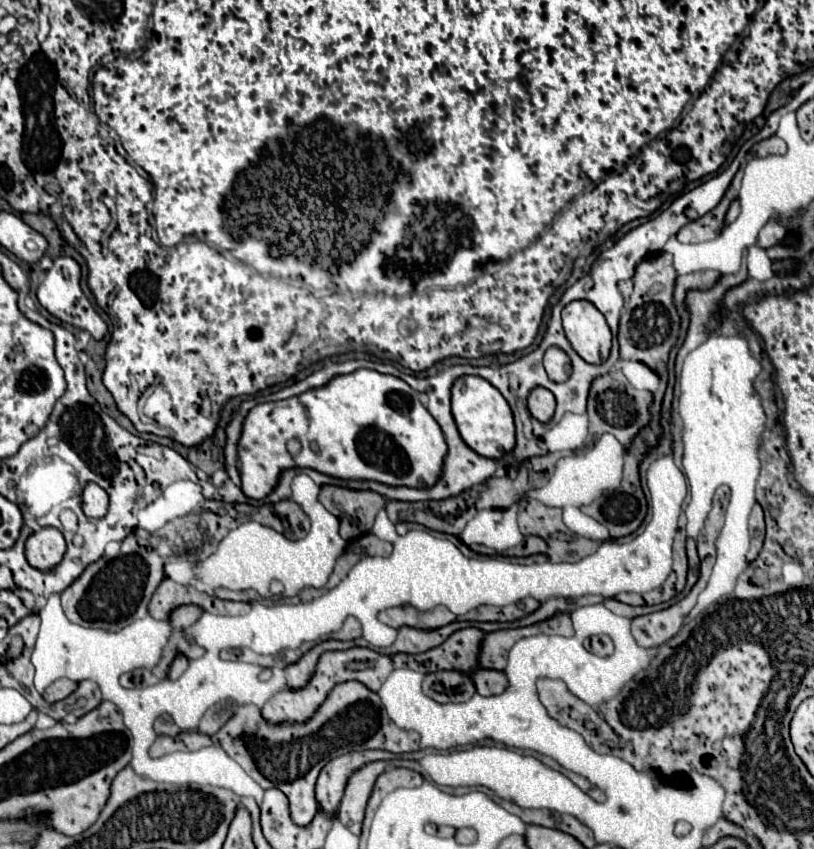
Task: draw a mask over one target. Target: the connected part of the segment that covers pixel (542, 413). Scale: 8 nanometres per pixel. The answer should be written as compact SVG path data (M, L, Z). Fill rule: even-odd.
M535 387L529 393L529 411L535 419L539 419L541 423L547 423L553 417L553 411L555 411L553 393L545 387Z

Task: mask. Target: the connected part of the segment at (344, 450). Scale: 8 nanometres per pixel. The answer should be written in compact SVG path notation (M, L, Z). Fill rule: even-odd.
M357 369L347 375L335 375L323 387L309 389L283 401L255 405L243 421L237 443L241 489L249 499L263 499L273 489L273 483L277 483L277 475L289 467L309 467L339 479L371 479L395 487L431 487L437 483L437 475L441 475L445 453L447 443L443 431L433 415L421 405L417 391L403 379L373 369ZM291 439L301 443L301 449L295 455L287 449L287 441Z

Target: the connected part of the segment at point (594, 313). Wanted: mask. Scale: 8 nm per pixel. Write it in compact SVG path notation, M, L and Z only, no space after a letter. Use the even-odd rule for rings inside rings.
M585 299L571 301L563 307L563 329L573 349L587 363L603 363L611 349L611 329L603 313Z

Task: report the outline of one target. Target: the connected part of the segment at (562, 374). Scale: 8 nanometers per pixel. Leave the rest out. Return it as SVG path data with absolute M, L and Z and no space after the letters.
M549 347L545 351L545 357L543 357L543 367L549 375L549 379L553 381L565 381L569 377L569 371L571 371L571 361L567 357L567 353L559 347Z

